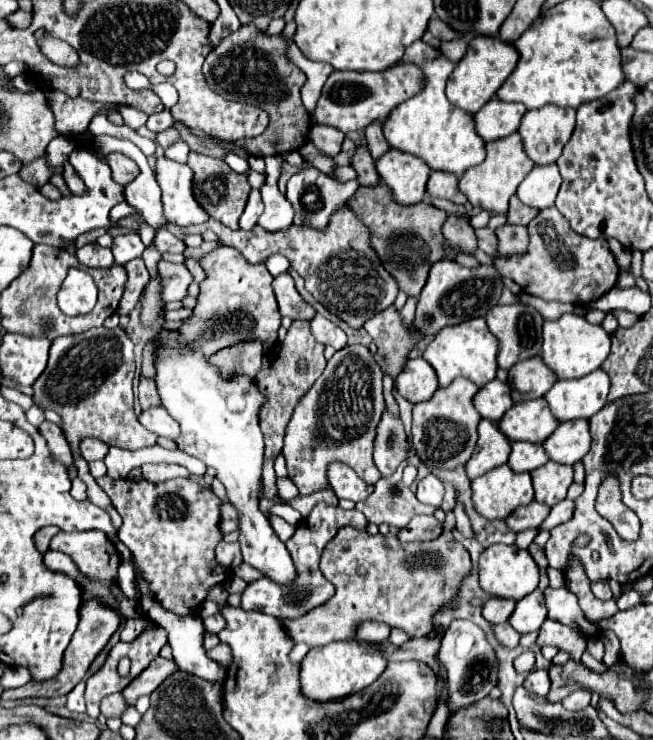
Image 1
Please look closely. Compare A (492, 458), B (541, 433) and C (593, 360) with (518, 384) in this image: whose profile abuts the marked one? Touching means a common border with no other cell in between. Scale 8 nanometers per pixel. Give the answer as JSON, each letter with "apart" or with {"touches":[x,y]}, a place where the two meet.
{"A":"apart","B":{"touches":[534,398]},"C":{"touches":[548,367]}}

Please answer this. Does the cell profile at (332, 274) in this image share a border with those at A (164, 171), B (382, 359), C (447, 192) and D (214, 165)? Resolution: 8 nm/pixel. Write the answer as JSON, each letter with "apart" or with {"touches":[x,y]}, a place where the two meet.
{"A":{"touches":[187,225]},"B":{"touches":[376,313]},"C":"apart","D":{"touches":[224,224]}}

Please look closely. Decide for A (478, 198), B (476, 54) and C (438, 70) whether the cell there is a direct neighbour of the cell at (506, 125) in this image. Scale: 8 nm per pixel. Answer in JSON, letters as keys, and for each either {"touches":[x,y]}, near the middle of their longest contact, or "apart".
{"A":{"touches":[501,138]},"B":{"touches":[484,104]},"C":{"touches":[475,129]}}

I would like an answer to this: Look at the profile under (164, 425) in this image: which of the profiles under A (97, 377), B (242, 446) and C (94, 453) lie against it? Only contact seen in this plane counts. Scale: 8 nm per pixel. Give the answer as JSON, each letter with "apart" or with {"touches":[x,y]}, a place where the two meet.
{"A":{"touches":[146,428]},"B":{"touches":[174,419]},"C":"apart"}

